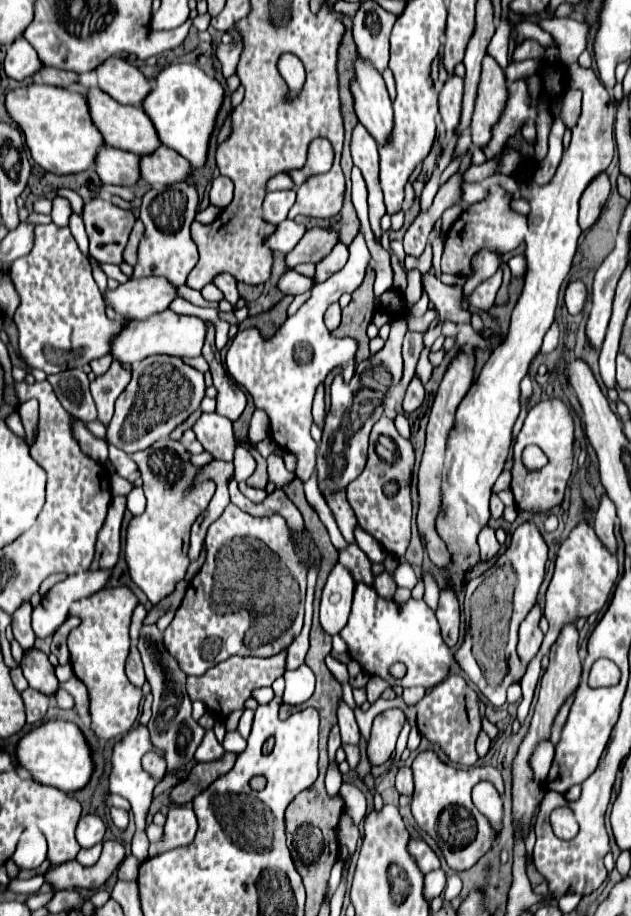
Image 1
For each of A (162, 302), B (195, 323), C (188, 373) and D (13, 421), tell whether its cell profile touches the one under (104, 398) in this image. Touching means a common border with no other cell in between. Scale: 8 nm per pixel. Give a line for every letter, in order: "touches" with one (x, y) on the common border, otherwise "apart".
A: apart
B: touches (118, 359)
C: touches (119, 395)
D: apart

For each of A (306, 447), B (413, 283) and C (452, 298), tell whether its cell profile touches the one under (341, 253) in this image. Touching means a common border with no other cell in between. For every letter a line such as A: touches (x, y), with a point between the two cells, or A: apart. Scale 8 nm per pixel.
A: touches (339, 269)
B: apart
C: apart

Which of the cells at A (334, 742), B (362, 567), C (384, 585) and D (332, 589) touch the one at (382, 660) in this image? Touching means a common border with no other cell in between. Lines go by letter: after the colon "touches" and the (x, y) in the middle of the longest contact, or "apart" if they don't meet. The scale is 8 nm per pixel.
A: apart
B: touches (365, 583)
C: touches (379, 595)
D: touches (350, 609)

